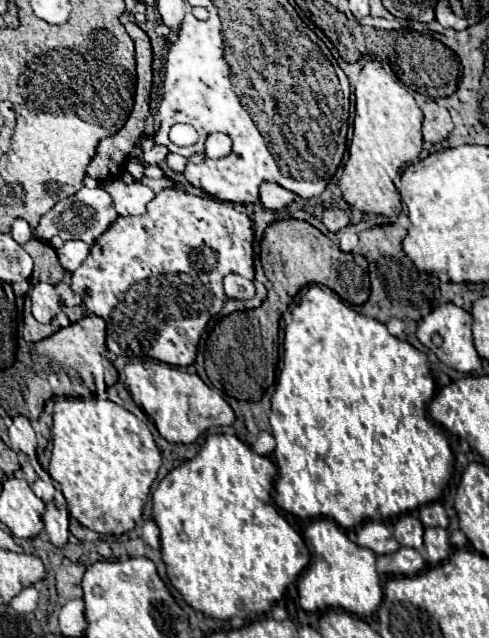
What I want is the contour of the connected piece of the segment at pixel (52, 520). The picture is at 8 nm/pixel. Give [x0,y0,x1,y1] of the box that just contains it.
[42,500,70,548]

